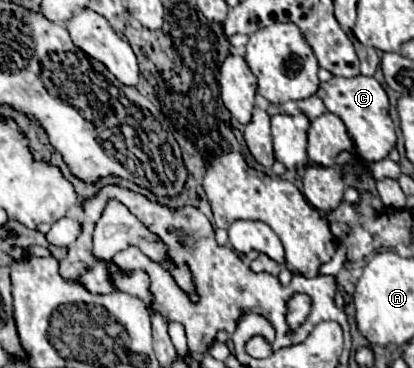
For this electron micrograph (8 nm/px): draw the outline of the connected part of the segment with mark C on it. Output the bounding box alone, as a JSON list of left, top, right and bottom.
[316,75,396,177]

